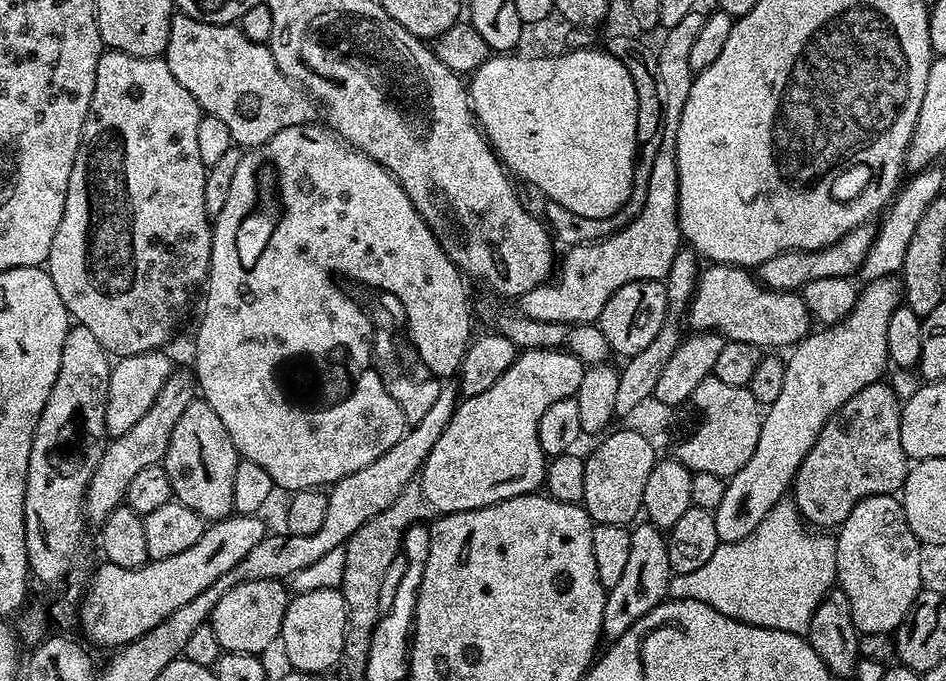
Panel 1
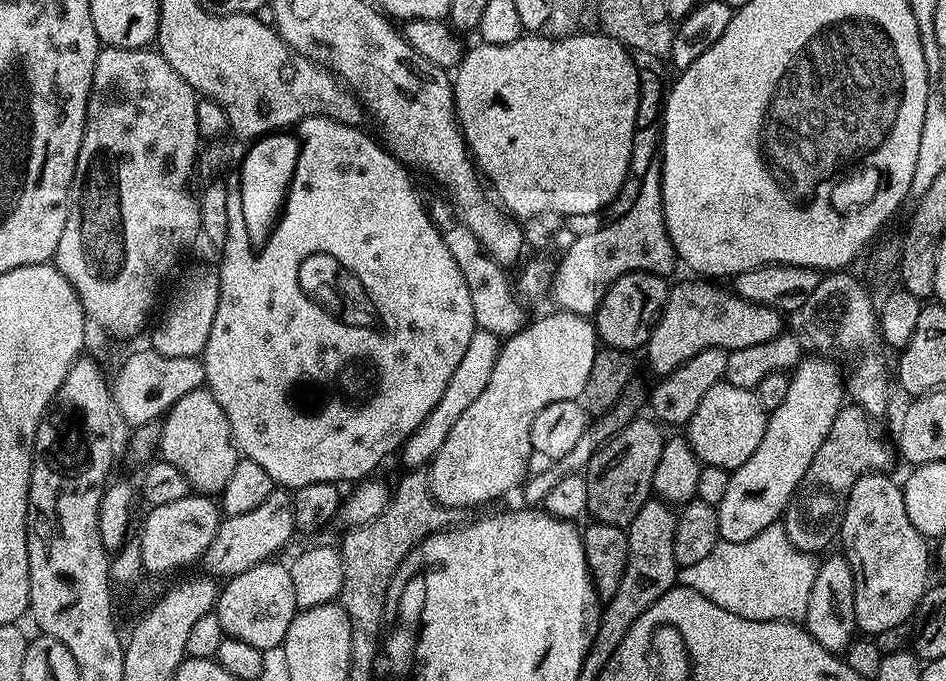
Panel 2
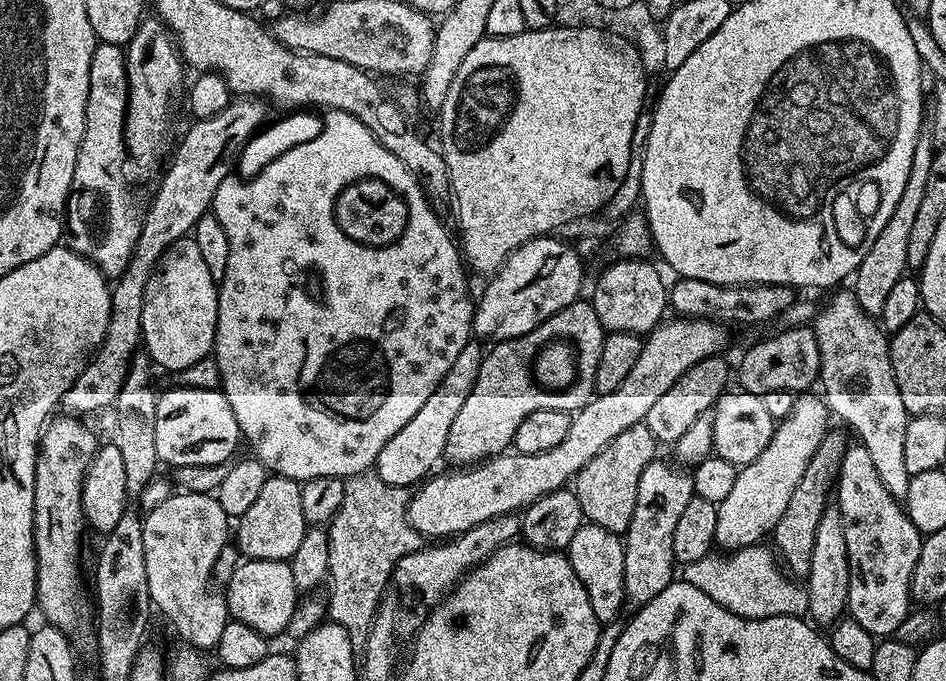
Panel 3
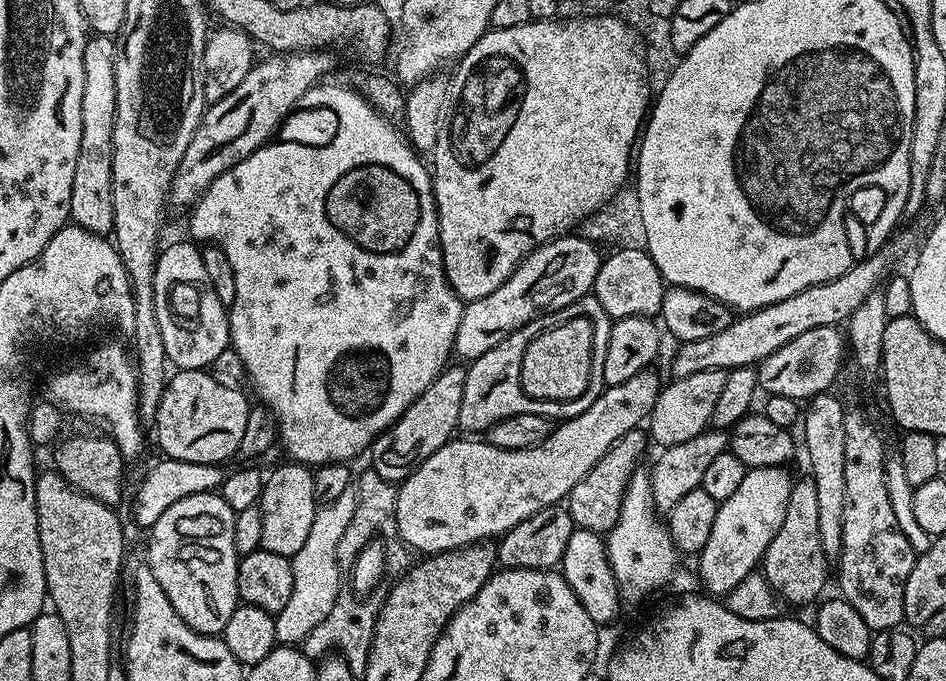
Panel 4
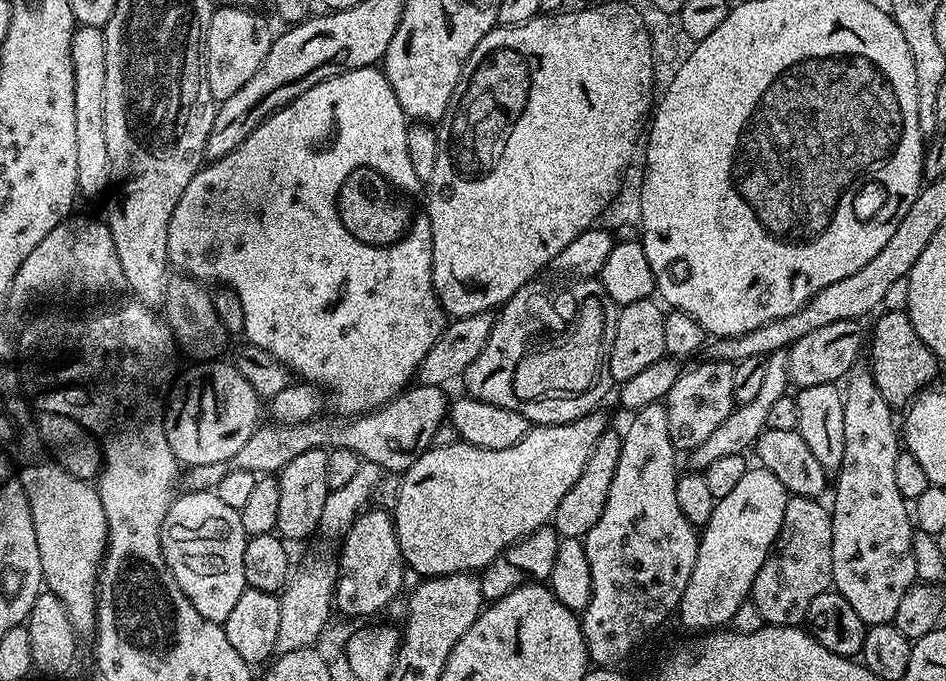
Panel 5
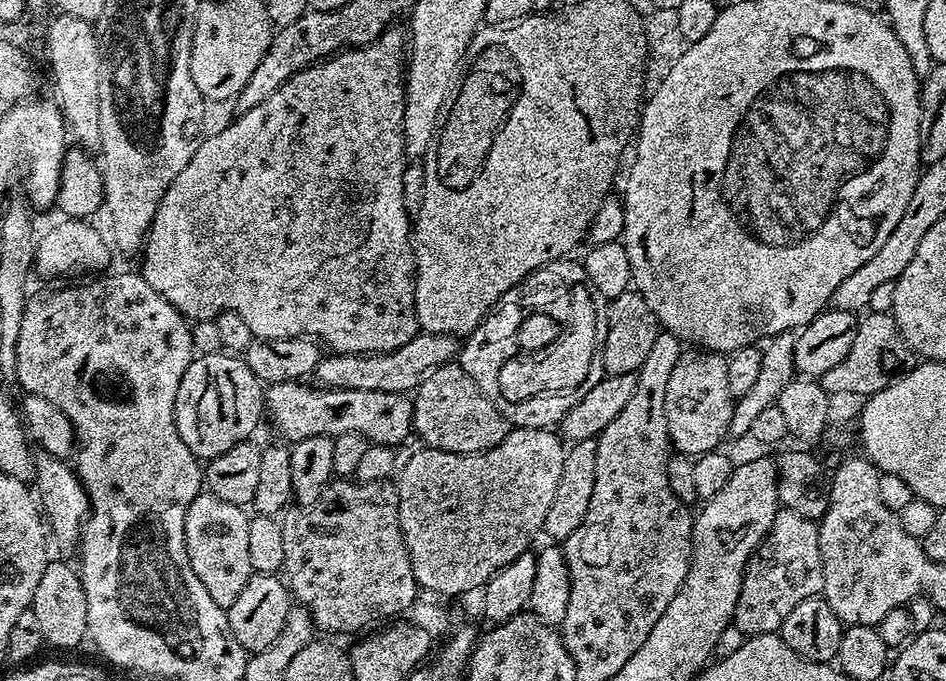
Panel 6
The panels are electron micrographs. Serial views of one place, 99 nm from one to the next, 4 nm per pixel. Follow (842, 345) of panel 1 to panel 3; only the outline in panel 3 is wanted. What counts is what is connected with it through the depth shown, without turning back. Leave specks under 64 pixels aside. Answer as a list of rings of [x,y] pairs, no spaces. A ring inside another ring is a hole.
[[[797,395],[792,413],[775,425],[775,432],[768,448],[758,456],[754,463],[743,465],[737,471],[734,487],[730,489],[730,494],[716,510],[718,514],[716,544],[724,547],[721,549],[749,548],[752,544],[761,543],[767,532],[768,535],[775,533],[782,514],[786,514],[786,506],[790,506],[790,498],[794,495],[794,490],[798,490],[798,482],[802,482],[802,474],[806,474],[806,466],[810,466],[810,458],[814,458],[814,450],[818,450],[822,438],[830,430],[829,408],[819,395],[812,395]]]

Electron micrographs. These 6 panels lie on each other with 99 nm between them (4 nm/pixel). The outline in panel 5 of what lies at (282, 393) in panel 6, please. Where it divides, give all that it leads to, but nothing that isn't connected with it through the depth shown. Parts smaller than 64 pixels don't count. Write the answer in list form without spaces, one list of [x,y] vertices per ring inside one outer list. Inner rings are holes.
[[[417,383],[404,389],[400,395],[388,404],[357,415],[349,424],[339,424],[336,420],[315,418],[302,421],[300,424],[261,423],[252,431],[250,438],[234,454],[234,458],[222,462],[206,462],[206,466],[189,464],[182,472],[182,488],[184,492],[211,492],[218,482],[238,470],[250,470],[257,474],[278,474],[298,454],[306,454],[306,450],[322,448],[349,448],[360,455],[361,461],[376,463],[388,474],[402,474],[423,452],[433,447],[437,439],[436,431],[440,423],[445,423],[450,412],[450,396],[438,385]]]

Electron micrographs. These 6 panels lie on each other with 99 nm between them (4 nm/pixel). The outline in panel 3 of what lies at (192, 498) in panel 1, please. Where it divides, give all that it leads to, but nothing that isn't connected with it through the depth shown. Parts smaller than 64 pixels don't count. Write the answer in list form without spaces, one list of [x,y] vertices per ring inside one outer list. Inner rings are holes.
[[[175,386],[158,396],[158,422],[154,422],[154,443],[158,446],[161,465],[180,467],[208,467],[231,461],[237,455],[236,447],[242,444],[238,418],[230,410],[223,391],[202,390]]]

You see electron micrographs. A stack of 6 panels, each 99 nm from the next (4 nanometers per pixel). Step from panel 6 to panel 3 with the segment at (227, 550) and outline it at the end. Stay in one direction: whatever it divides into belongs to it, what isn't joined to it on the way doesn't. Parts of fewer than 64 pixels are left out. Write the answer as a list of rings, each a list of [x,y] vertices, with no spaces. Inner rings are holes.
[[[177,491],[166,498],[154,510],[144,516],[142,543],[146,545],[146,582],[150,582],[150,598],[155,611],[160,612],[176,627],[187,647],[197,650],[215,650],[222,629],[229,622],[228,603],[224,601],[224,592],[212,592],[214,589],[214,564],[218,562],[218,554],[222,554],[224,545],[229,543],[228,524],[230,518],[222,510],[215,495]]]

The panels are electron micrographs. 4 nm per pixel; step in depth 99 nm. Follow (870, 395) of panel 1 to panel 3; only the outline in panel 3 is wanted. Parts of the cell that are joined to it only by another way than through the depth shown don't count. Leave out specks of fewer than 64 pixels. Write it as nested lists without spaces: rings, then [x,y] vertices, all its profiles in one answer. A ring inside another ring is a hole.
[[[829,430],[824,435],[818,450],[814,450],[814,458],[810,458],[810,466],[806,466],[806,474],[802,474],[802,482],[798,482],[798,490],[794,490],[794,495],[790,498],[790,506],[786,506],[786,514],[782,514],[778,522],[774,533],[774,548],[783,567],[793,577],[804,578],[808,575],[813,557],[815,531],[818,530],[823,512],[830,504],[830,497],[840,475],[840,463],[849,447],[850,440],[836,430]]]

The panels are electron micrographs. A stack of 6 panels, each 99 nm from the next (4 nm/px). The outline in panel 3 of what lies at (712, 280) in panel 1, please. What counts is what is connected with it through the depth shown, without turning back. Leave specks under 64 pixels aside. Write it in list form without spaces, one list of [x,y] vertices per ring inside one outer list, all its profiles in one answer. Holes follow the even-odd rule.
[[[703,316],[672,319],[676,320],[665,319],[643,337],[642,354],[638,354],[634,370],[626,374],[618,390],[593,395],[585,408],[575,412],[569,433],[558,442],[558,446],[554,446],[554,450],[529,456],[501,454],[478,464],[448,470],[452,472],[444,472],[441,476],[429,475],[411,493],[408,501],[410,526],[414,526],[424,538],[457,537],[487,519],[507,512],[520,512],[543,496],[565,487],[580,473],[582,466],[586,466],[594,454],[602,454],[618,434],[630,430],[630,426],[644,423],[654,402],[658,402],[658,398],[662,398],[662,394],[666,394],[666,390],[670,390],[690,366],[725,351],[728,332],[721,321]]]

